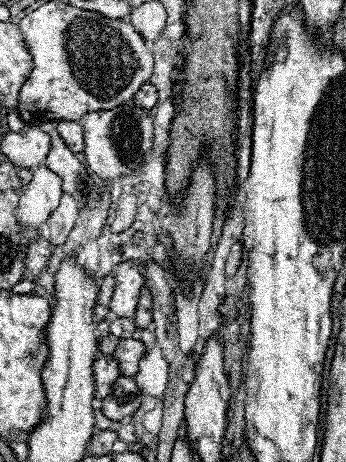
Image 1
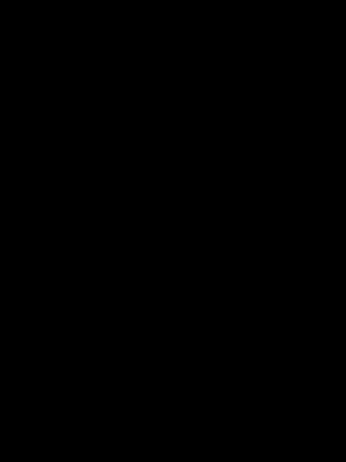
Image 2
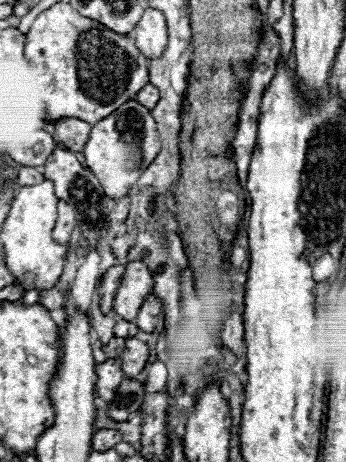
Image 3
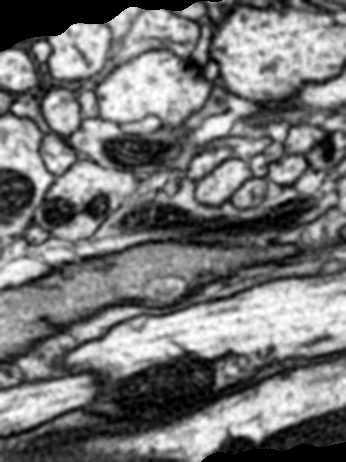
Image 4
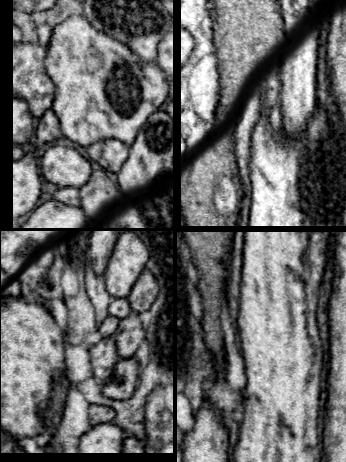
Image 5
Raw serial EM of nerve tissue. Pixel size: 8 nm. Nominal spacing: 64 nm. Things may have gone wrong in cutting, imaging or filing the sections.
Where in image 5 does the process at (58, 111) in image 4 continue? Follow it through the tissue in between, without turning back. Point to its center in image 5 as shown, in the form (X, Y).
(67, 168)

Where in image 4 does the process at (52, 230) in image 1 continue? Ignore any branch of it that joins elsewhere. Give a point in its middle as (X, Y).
(151, 123)

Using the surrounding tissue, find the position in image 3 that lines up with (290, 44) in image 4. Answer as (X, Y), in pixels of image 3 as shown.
(14, 385)

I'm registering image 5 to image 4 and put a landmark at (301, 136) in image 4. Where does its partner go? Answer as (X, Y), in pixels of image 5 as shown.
(98, 357)

